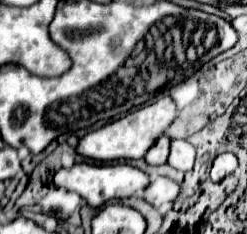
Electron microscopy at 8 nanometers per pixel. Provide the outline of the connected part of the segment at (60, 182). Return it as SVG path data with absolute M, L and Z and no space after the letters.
M87 162L75 164L73 168L61 168L53 180L55 180L55 186L61 186L61 188L81 194L87 200L87 204L93 208L99 208L107 200L113 200L113 198L127 198L127 196L141 194L149 184L149 176L129 164L97 166L97 164L87 164Z

